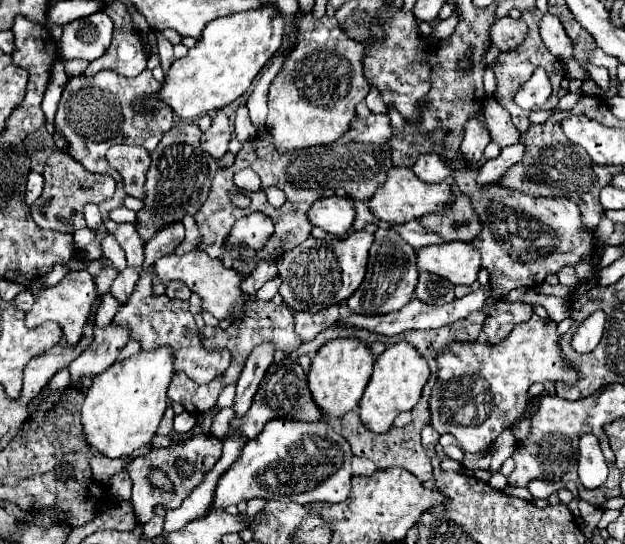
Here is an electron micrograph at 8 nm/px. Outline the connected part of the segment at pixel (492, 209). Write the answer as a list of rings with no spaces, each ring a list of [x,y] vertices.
[[[460,157],[452,159],[452,161],[446,159],[446,163],[452,167],[452,177],[454,177],[456,185],[460,187],[460,191],[464,195],[472,197],[472,203],[474,203],[478,215],[480,215],[482,225],[484,225],[482,233],[474,239],[474,247],[478,247],[478,251],[482,255],[482,267],[486,267],[488,273],[490,273],[492,297],[502,297],[510,289],[516,289],[516,287],[538,287],[544,281],[546,275],[556,273],[564,265],[576,267],[580,261],[590,259],[596,253],[594,233],[582,227],[580,209],[574,201],[570,201],[570,199],[552,199],[552,197],[534,199],[534,197],[522,195],[518,191],[510,191],[508,187],[478,185],[476,183],[478,165],[474,169],[470,169],[470,167],[464,165],[464,161]]]

